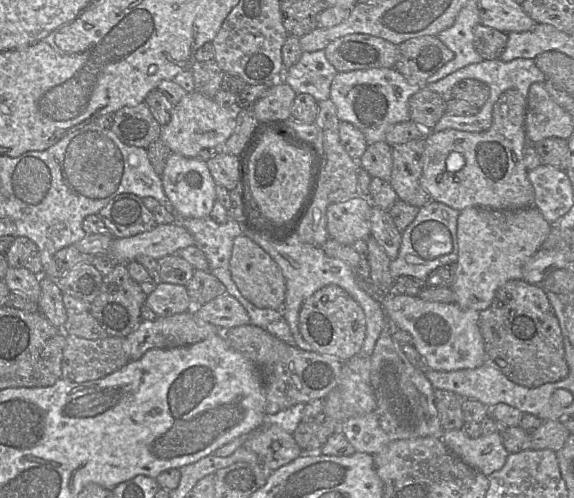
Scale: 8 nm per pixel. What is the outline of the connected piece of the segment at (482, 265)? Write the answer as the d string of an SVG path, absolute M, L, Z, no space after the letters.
M474 206L460 211L457 224L458 259L451 285L455 303L463 309L486 310L502 285L523 278L524 264L541 249L552 226L535 206L516 210Z

